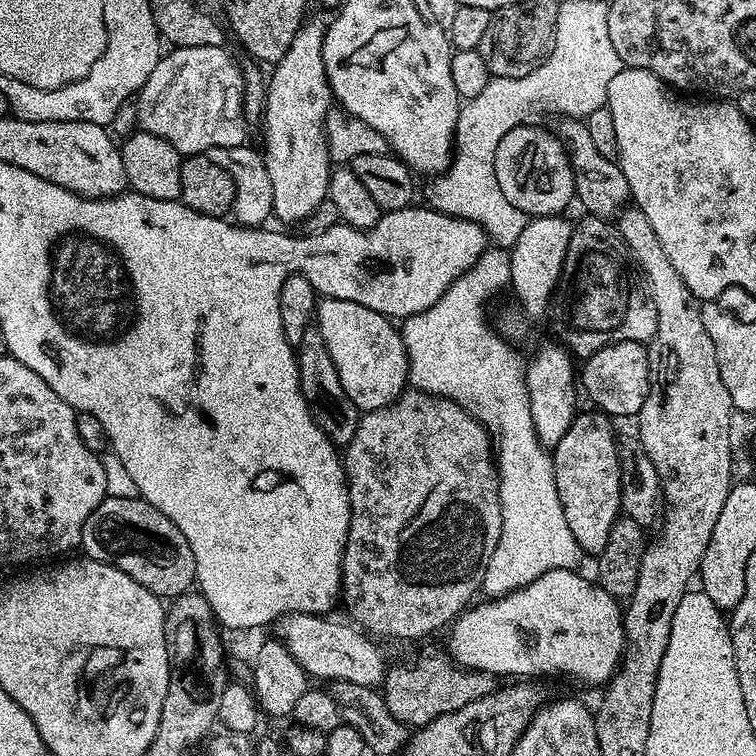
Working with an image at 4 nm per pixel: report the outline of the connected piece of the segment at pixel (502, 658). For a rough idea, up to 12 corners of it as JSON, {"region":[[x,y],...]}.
{"region":[[571,568],[473,603],[461,668],[607,685],[617,597]]}

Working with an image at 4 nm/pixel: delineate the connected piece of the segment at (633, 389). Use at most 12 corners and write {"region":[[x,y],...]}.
{"region":[[607,344],[578,372],[599,411],[639,417],[648,393],[648,350]]}

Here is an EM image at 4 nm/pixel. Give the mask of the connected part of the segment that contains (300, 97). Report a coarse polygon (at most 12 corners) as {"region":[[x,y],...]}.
{"region":[[305,19],[271,69],[262,155],[272,216],[328,198],[334,106],[325,21]]}

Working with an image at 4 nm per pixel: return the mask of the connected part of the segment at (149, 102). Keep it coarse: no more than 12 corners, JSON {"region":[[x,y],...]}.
{"region":[[172,48],[134,100],[181,157],[249,139],[244,68]]}

